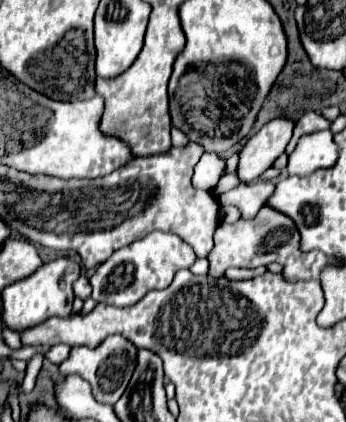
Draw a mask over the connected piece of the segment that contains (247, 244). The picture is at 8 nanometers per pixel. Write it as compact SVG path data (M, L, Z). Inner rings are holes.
M261 207L261 211L253 219L239 219L233 225L219 225L213 235L213 241L213 251L207 255L209 275L213 277L223 277L229 267L251 269L269 263L283 265L281 275L285 281L305 281L313 275L311 267L317 259L317 251L299 251L299 231L295 229L293 221L271 207Z

